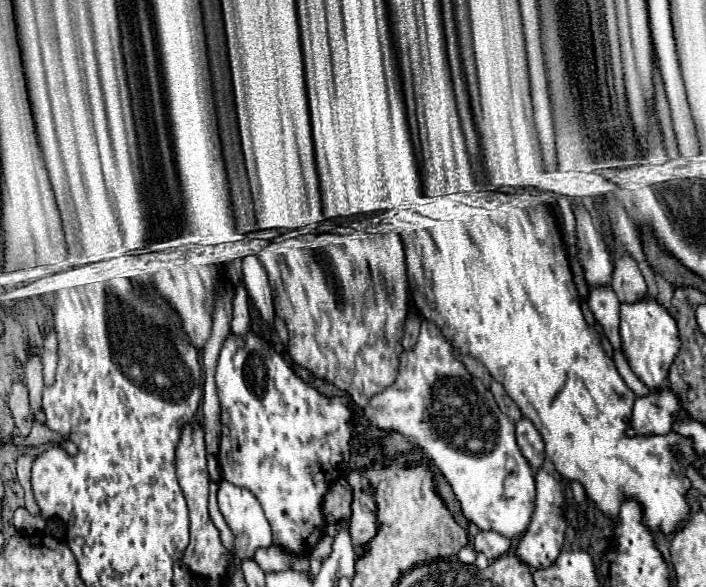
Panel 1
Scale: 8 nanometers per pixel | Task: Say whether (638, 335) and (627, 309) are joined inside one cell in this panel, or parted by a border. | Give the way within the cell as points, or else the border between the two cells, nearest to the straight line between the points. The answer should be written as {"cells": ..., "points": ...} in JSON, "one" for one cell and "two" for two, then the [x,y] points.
{"cells":"one","points":[[642,320]]}

